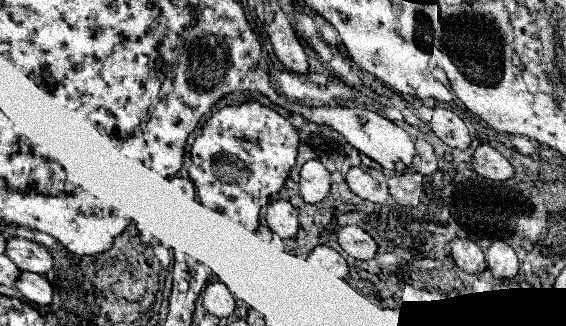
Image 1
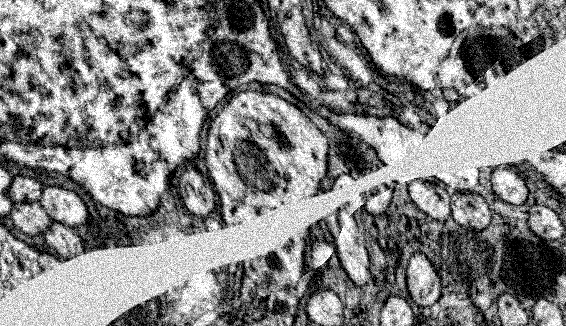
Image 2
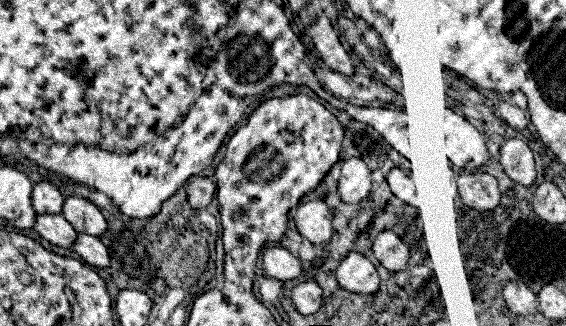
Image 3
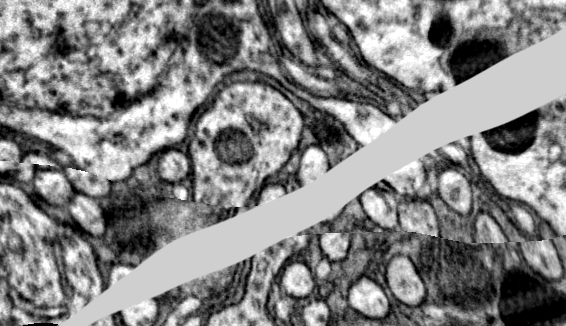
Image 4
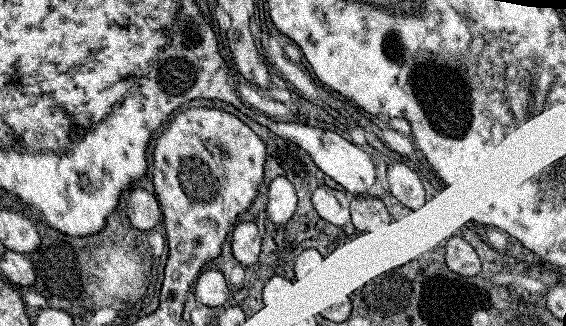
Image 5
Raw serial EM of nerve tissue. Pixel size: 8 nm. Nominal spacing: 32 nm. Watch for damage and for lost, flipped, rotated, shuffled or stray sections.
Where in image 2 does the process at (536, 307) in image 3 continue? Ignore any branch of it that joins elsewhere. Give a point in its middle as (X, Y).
(511, 315)

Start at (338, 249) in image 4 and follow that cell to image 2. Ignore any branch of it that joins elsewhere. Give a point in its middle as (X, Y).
(351, 250)

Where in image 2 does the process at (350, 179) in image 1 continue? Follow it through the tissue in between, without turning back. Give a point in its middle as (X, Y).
(433, 198)

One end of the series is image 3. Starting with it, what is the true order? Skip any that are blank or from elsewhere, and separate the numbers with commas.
3, 1, 4, 5, 2

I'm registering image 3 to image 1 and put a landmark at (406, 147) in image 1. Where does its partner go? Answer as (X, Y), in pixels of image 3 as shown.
(476, 146)

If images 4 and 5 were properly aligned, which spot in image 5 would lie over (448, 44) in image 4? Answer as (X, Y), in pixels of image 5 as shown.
(403, 62)

